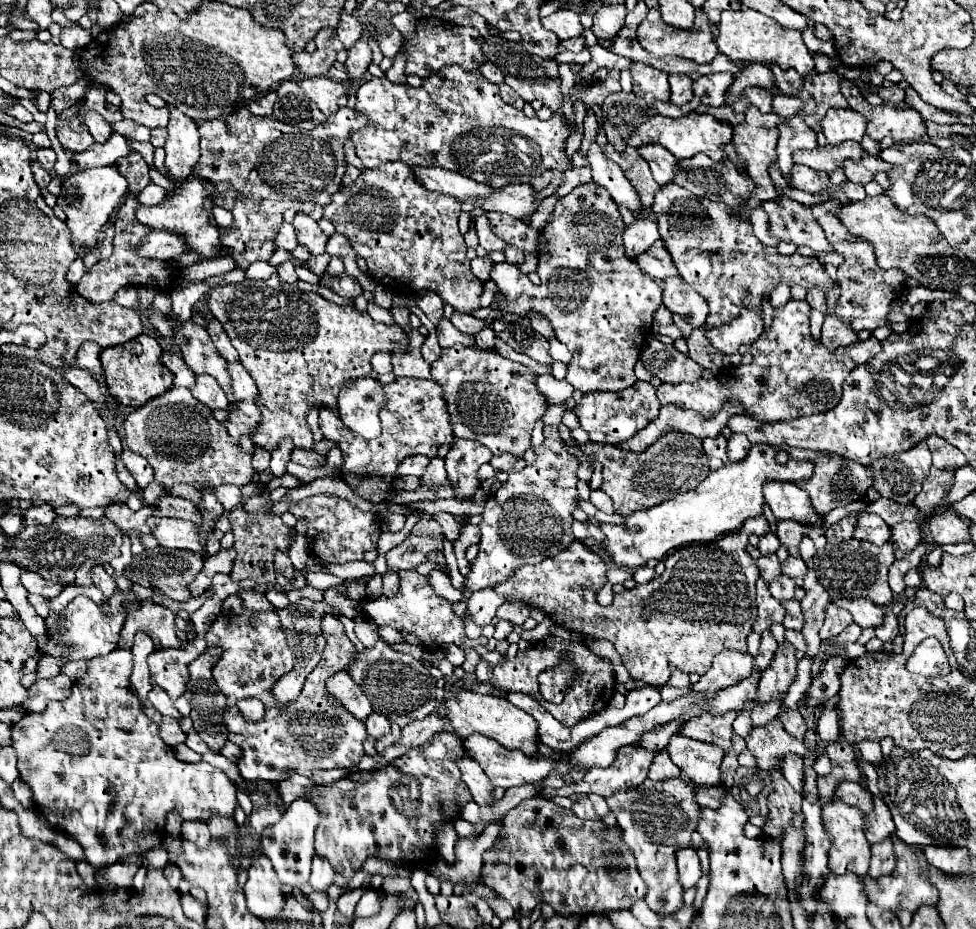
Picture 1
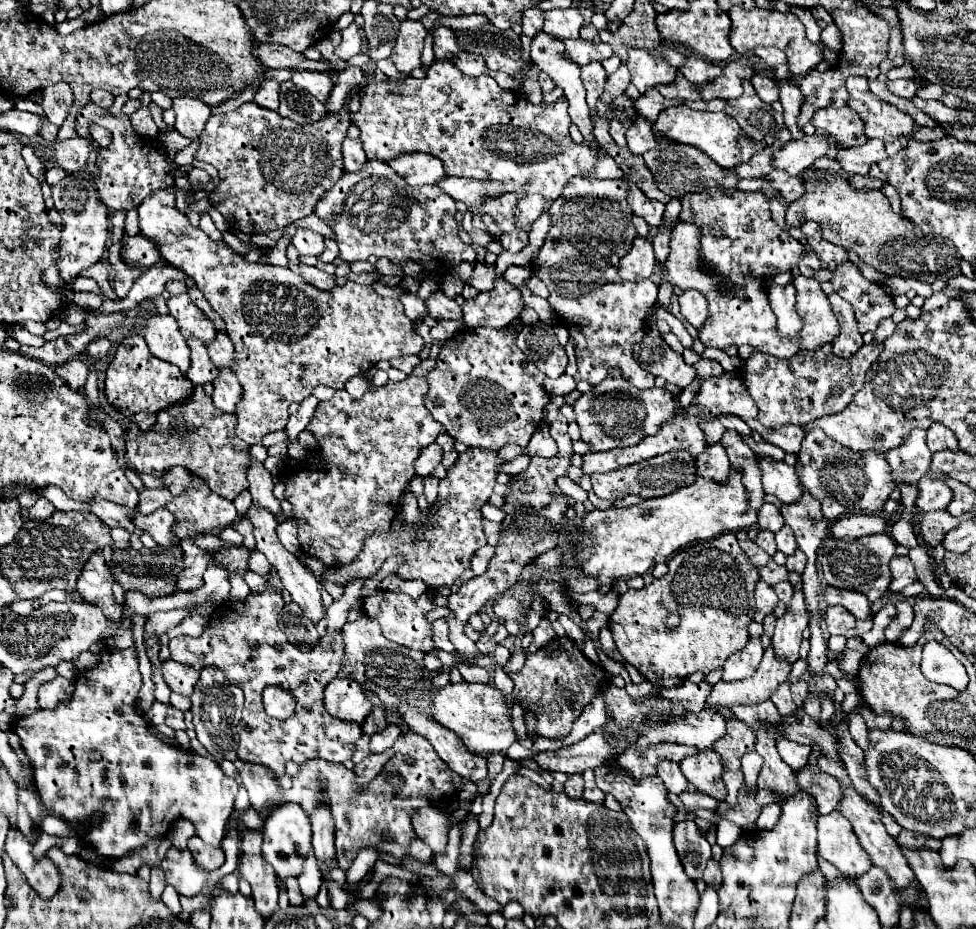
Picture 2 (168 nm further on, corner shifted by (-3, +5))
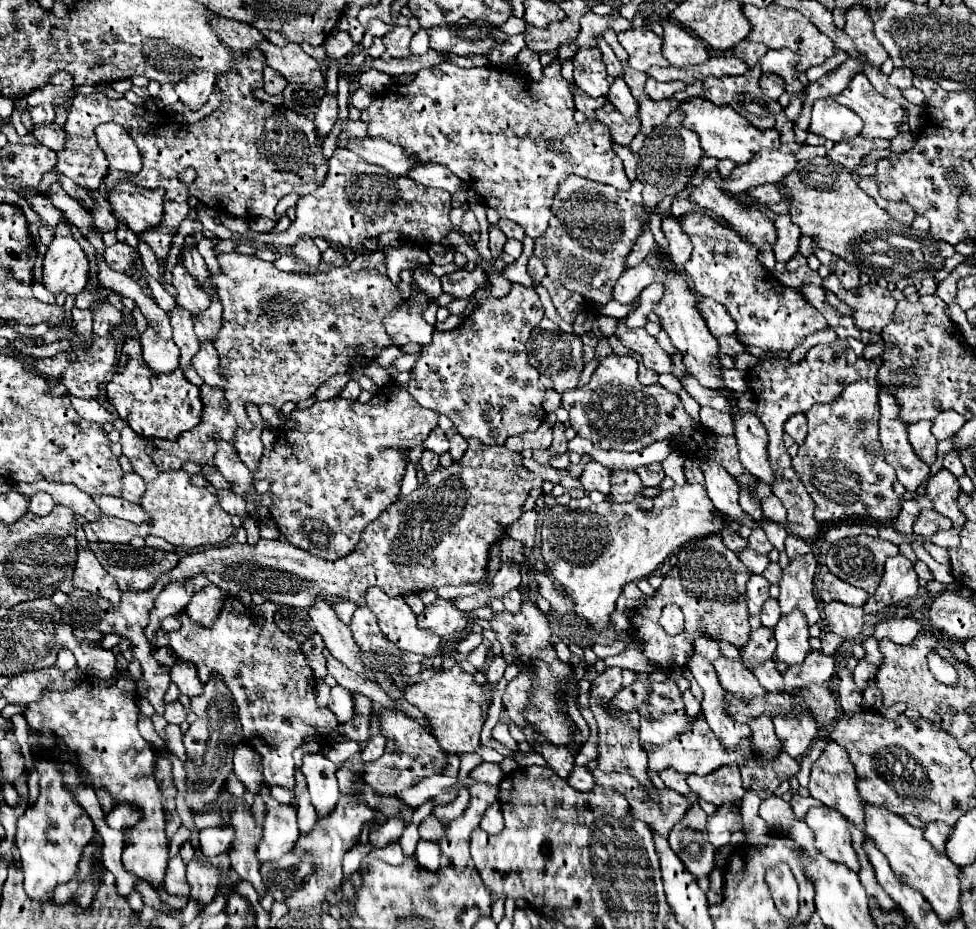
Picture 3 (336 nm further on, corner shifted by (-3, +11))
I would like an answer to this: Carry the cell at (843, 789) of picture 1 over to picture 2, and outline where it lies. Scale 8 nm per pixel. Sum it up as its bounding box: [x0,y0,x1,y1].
[795,752,841,814]

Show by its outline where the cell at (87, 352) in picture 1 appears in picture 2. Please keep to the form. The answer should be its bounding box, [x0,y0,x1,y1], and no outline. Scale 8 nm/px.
[87,338,111,358]

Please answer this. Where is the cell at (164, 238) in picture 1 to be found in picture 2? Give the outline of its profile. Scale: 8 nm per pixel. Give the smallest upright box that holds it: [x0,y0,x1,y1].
[121,234,161,270]

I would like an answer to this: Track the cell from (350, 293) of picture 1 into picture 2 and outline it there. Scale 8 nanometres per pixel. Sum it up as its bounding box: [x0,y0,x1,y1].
[299,264,335,290]

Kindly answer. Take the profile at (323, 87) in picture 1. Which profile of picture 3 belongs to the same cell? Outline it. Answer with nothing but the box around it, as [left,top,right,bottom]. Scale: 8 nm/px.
[261,40,325,86]

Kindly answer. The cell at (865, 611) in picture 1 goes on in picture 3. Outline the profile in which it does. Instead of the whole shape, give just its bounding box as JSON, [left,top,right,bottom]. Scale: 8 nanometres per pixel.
[821,574,869,606]

